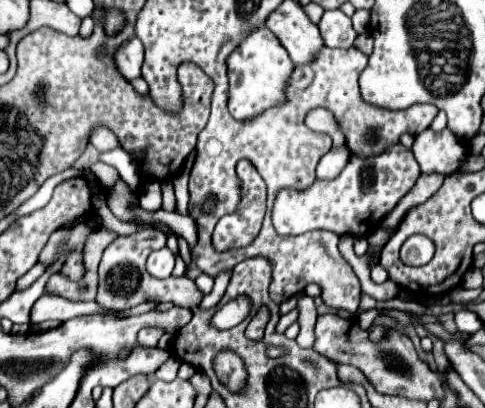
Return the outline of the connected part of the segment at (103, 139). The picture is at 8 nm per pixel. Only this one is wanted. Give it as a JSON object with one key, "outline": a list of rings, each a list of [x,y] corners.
{"outline":[[[94,125],[88,139],[90,139],[90,143],[92,143],[98,151],[110,151],[110,149],[114,149],[114,147],[120,147],[116,135],[114,135],[108,127],[104,127],[104,125]]]}

